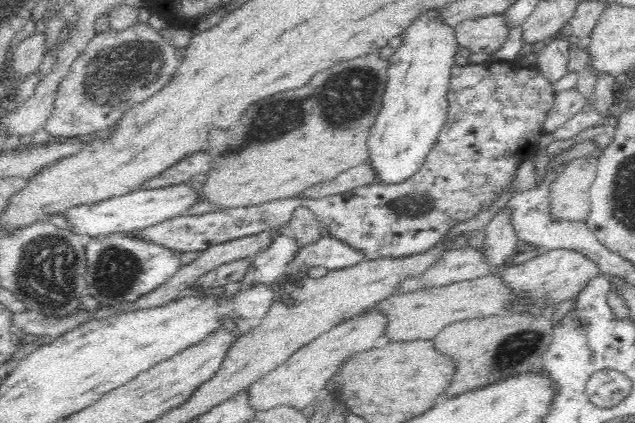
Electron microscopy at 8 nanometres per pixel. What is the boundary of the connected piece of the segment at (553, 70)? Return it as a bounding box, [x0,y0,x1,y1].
[535,26,571,84]

